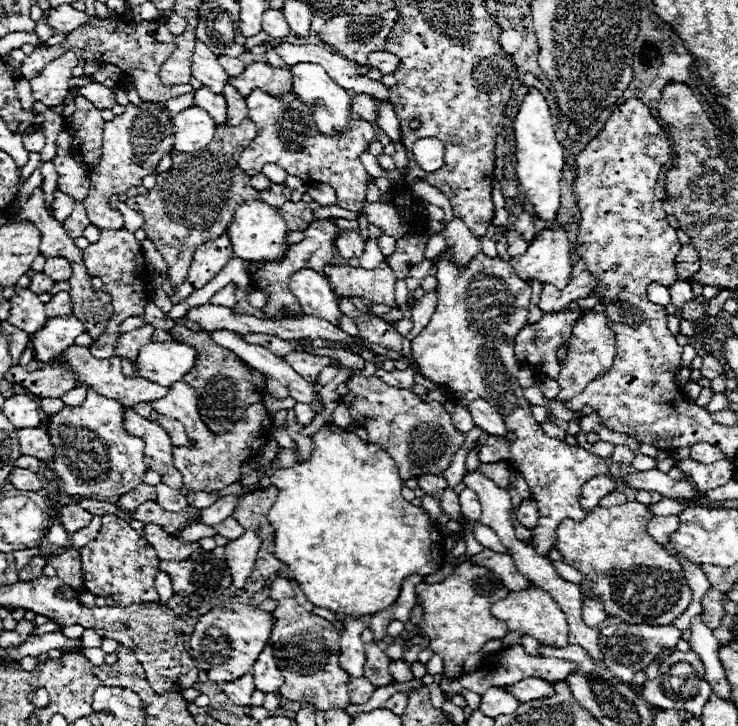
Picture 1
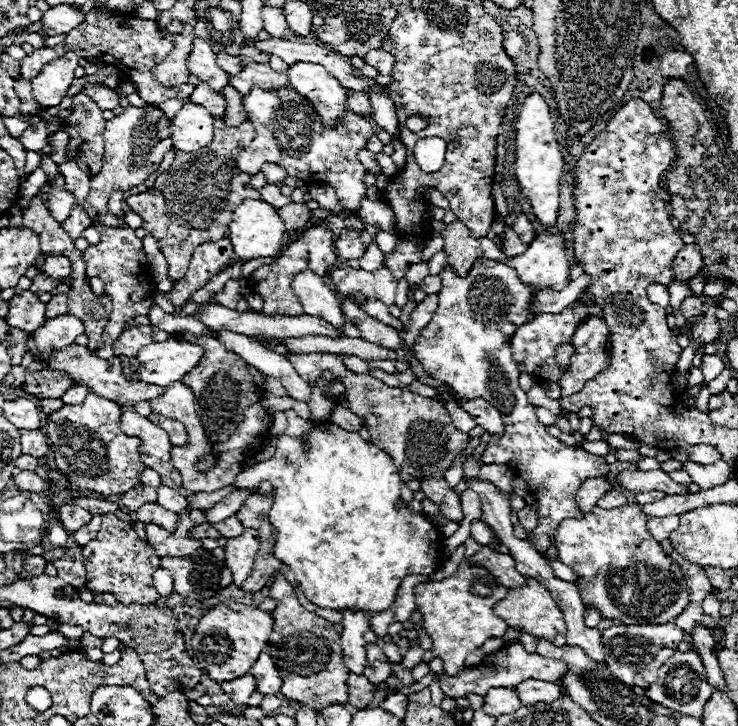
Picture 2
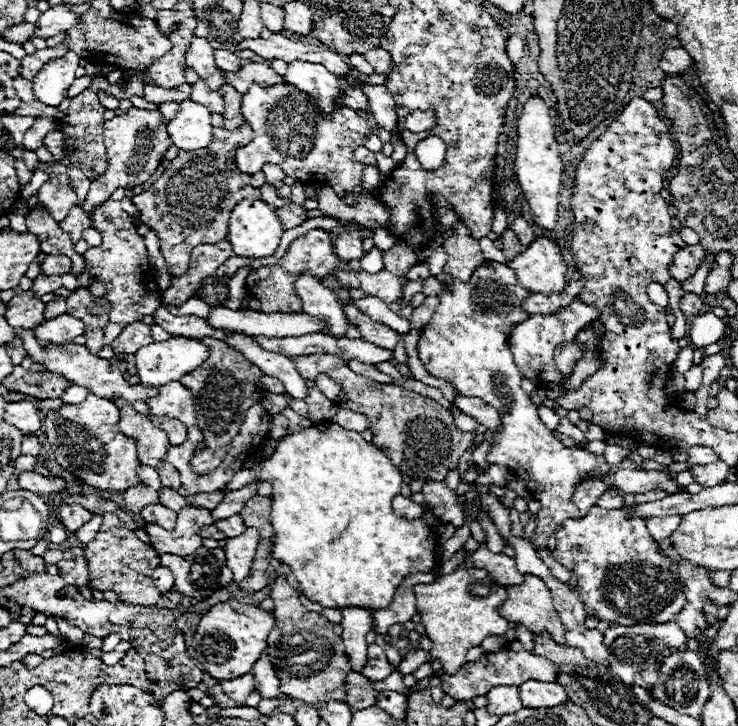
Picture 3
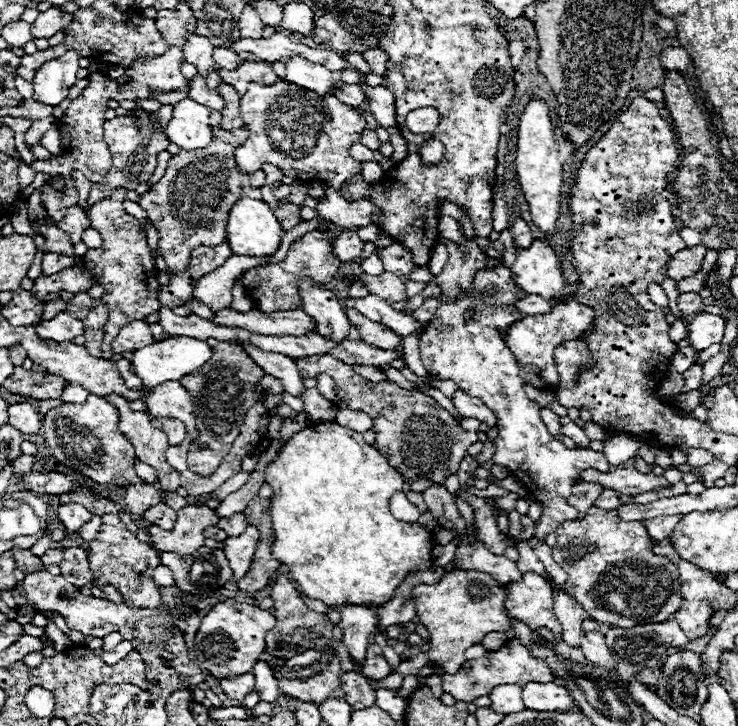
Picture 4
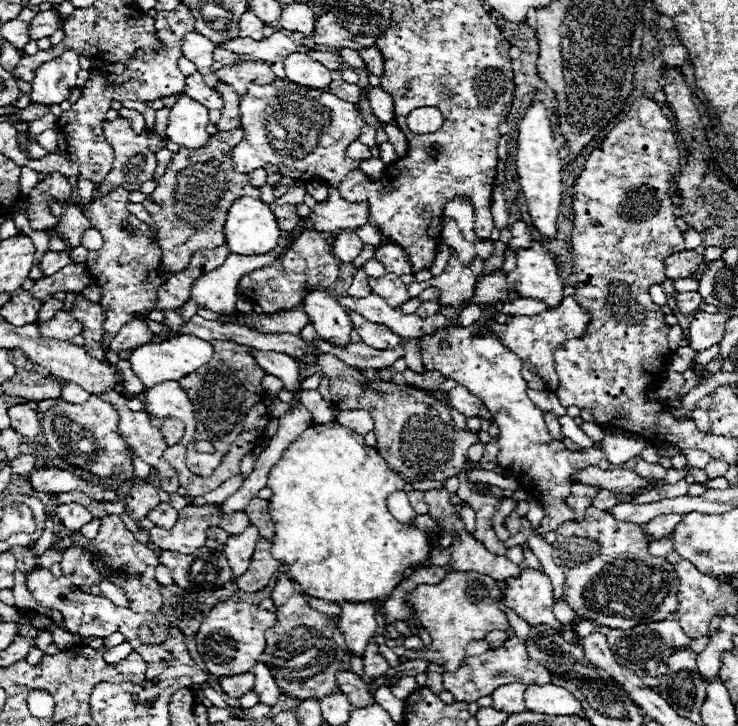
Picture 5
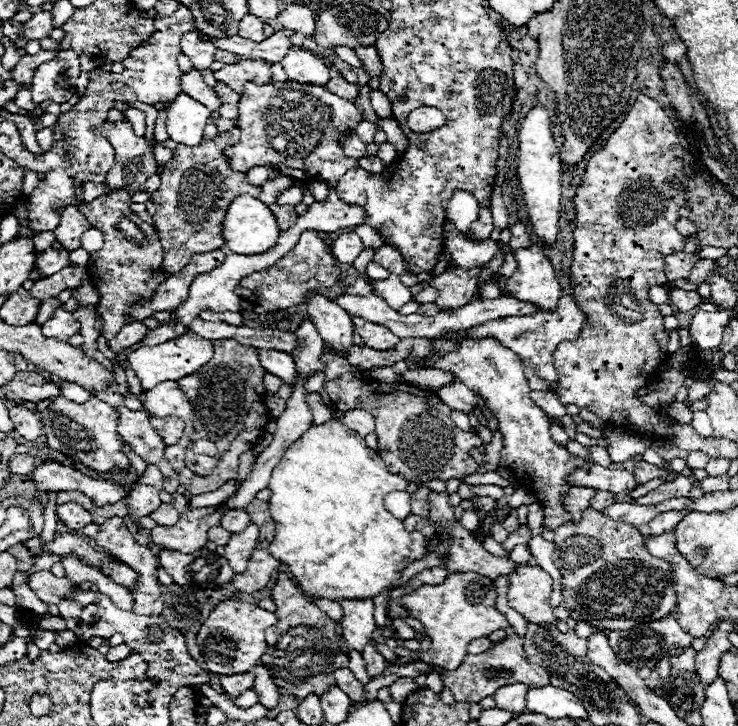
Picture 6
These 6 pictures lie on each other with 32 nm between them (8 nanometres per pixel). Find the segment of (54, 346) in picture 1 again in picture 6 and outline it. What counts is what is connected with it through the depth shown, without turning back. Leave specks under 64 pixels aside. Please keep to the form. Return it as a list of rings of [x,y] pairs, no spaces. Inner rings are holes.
[[[56,308],[54,316],[46,324],[42,324],[40,328],[42,328],[42,334],[48,338],[68,340],[70,336],[80,332],[80,322],[70,312],[66,312],[64,308]]]

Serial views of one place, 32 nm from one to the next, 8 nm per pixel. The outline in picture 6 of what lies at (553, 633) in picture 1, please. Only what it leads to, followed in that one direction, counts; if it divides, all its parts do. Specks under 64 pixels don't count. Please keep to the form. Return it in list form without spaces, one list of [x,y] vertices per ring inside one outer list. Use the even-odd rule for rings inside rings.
[[[516,564],[516,570],[510,574],[510,586],[508,586],[508,604],[516,612],[520,612],[528,622],[532,624],[556,624],[556,618],[550,608],[550,596],[552,596],[552,578],[546,574],[540,566],[528,566],[528,564]]]

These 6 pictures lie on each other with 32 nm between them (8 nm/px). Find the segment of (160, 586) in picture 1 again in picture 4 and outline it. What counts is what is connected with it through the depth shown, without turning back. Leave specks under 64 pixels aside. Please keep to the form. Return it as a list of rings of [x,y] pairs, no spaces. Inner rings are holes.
[[[158,566],[156,568],[156,572],[154,572],[154,580],[156,580],[156,584],[158,586],[162,586],[162,588],[166,588],[166,586],[172,586],[174,584],[174,578],[172,578],[172,572],[166,568],[166,566]]]

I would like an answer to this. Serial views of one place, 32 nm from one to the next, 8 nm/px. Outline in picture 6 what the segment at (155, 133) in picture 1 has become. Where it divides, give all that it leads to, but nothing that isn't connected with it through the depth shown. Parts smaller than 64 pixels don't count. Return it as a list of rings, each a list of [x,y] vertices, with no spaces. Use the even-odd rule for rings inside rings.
[[[104,122],[102,136],[112,144],[116,152],[114,164],[106,174],[110,188],[124,188],[130,194],[142,192],[144,182],[158,170],[154,152],[146,138],[136,136],[130,124],[124,122]]]

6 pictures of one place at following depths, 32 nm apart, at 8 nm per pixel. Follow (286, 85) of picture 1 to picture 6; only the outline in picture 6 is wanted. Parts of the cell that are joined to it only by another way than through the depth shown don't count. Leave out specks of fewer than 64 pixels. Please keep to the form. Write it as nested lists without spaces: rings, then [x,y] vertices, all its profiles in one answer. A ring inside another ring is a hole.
[[[242,60],[238,64],[226,64],[222,70],[214,72],[214,76],[218,82],[234,88],[234,92],[238,94],[244,92],[246,82],[268,84],[272,80],[270,64],[264,60]]]

